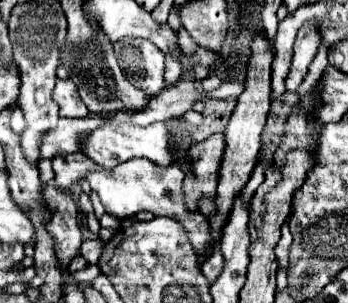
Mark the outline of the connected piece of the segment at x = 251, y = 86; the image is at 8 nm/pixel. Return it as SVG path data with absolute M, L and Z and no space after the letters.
M256 35L252 41L252 57L248 61L248 73L246 73L246 89L238 97L238 105L232 113L232 119L226 127L226 151L220 167L220 181L218 181L218 193L216 193L216 203L218 203L218 213L216 217L210 219L212 233L218 239L222 233L222 225L226 223L226 215L230 213L232 199L242 191L246 185L256 161L258 161L258 151L260 151L260 135L262 127L266 123L266 117L270 113L270 63L272 63L272 51L268 49L268 41L264 35Z

